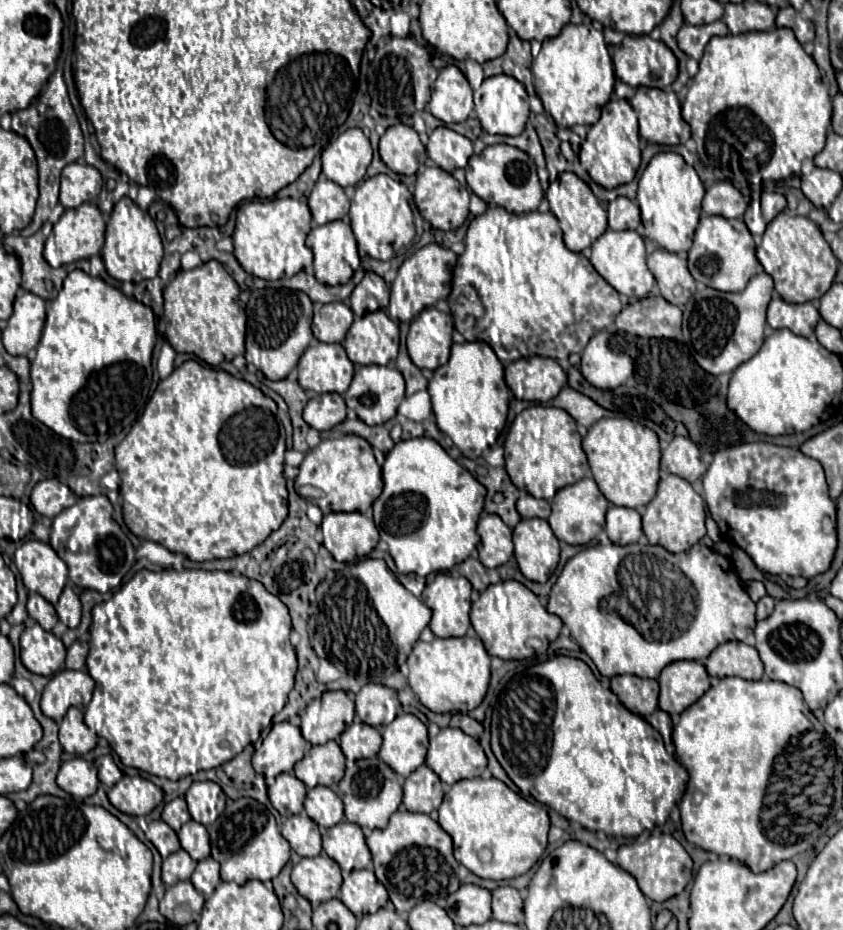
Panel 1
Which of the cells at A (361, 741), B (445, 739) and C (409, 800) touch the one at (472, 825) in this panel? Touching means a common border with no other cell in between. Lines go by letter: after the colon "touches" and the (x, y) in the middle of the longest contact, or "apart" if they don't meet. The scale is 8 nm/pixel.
A: apart
B: touches (464, 779)
C: touches (441, 800)

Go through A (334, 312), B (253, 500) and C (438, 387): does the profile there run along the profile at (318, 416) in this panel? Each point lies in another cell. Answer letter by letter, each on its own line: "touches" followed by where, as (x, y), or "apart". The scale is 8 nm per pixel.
A: apart
B: apart
C: apart

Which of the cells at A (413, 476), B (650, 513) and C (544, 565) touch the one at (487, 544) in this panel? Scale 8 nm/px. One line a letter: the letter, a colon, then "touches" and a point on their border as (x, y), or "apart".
A: touches (477, 532)
B: apart
C: touches (512, 543)

